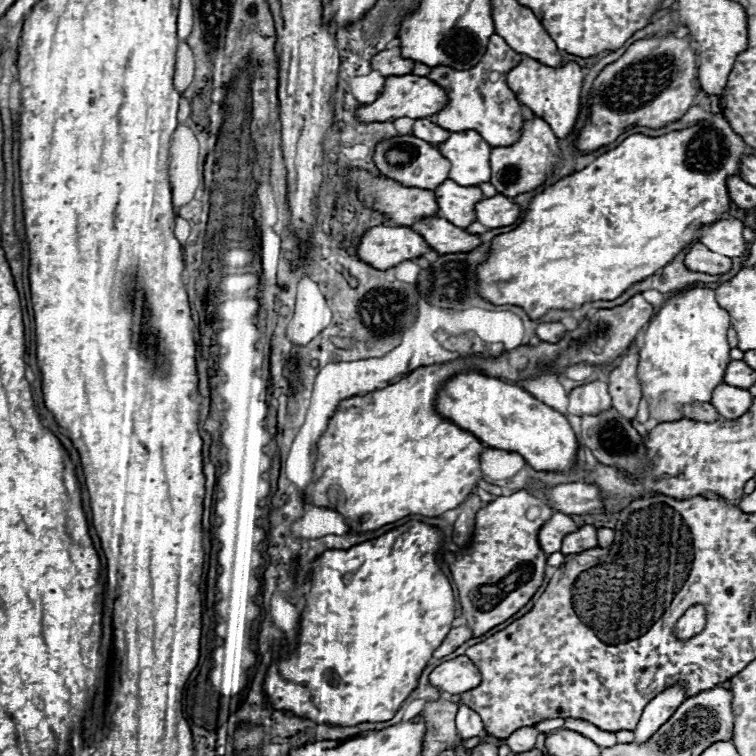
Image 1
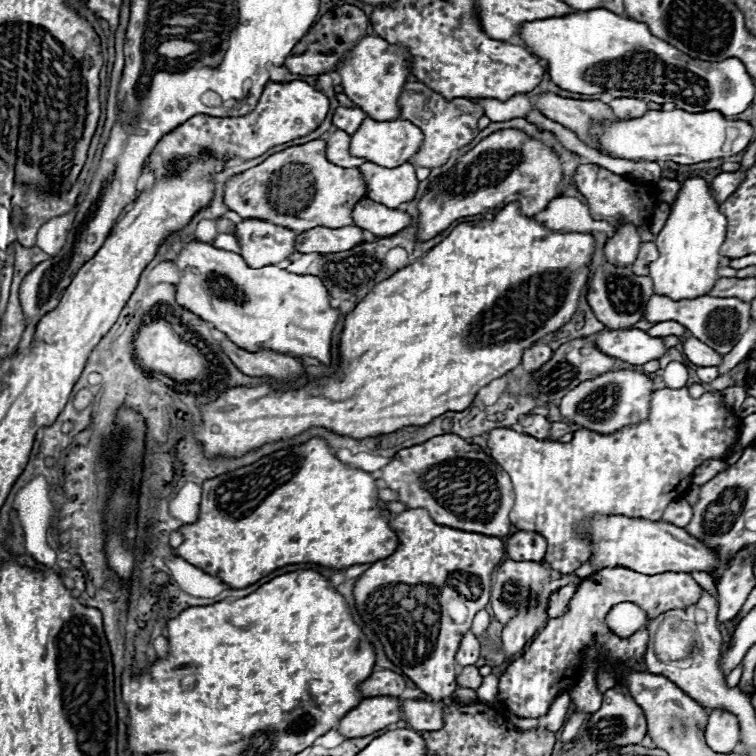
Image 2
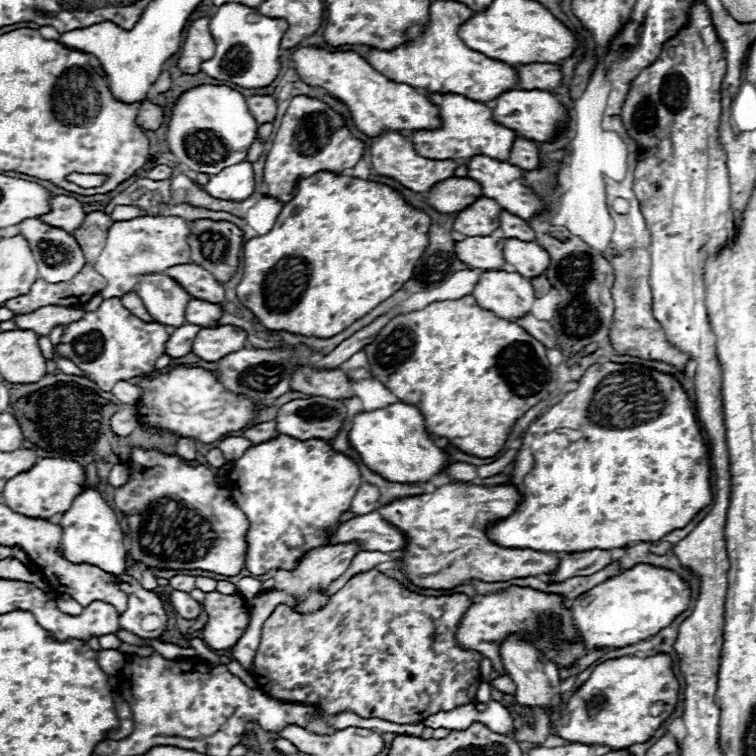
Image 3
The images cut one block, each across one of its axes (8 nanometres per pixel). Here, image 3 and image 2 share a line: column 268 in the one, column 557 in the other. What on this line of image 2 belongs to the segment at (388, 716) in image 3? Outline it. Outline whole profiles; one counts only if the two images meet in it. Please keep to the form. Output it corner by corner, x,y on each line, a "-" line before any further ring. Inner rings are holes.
624,566
614,568
602,568
596,574
584,578
574,594
574,598
568,604
568,610
558,618
548,618
546,626
536,634
536,638
530,642
530,648
524,650
520,658
516,658
508,670
500,676
500,700
504,706
520,716
520,718
538,718
544,716
552,704
552,700
568,690
570,684
576,684
578,678
568,676
582,676
584,672
584,660
588,660
588,650
598,644
600,646
600,668
602,666
618,666
614,672
648,672
644,662
644,652
647,649
649,632
646,629
638,630
629,638
618,638
610,630
606,630
606,614
612,606
620,602
634,602
646,612
660,614
674,608
686,610
688,606
696,604
702,596
702,588
696,584
696,580
686,572
664,572
646,576
640,572
634,572

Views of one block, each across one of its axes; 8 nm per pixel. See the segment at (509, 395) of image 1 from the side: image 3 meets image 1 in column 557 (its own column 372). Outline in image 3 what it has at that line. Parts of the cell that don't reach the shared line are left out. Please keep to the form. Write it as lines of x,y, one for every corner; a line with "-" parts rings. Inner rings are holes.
394,402
380,410
356,414
352,418
348,440
362,462
390,482
426,482
446,466
446,452
438,450
430,440
422,412
406,402

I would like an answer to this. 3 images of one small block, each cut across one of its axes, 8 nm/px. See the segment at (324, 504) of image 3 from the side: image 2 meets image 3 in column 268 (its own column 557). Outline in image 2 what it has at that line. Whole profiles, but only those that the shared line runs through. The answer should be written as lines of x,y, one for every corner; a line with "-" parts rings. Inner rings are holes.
688,386
672,390
654,390
650,398
650,412
646,420
624,426
612,434
598,434
592,430
576,430
572,442
562,444
558,440
538,440
534,436
510,430
494,428
488,438
492,458
510,474
514,482
516,502
510,512
510,520
518,530
536,530
548,540
548,552
544,560
560,574
572,574
582,562
588,562
590,540
580,538
580,524
592,516
628,516
660,520
664,508
686,494
692,484
694,470
706,460
722,460
738,442
742,418
726,404
722,392
704,392
700,398
692,398

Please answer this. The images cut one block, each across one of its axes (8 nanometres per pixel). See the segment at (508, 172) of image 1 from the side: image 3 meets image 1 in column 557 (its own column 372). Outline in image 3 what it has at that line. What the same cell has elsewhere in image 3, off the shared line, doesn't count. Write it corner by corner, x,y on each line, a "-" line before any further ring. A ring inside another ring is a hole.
382,132
370,138
370,154
372,154
372,170
378,176
388,176
414,192
428,192
436,182
452,178
454,170
458,168
458,162
454,160
430,160
430,158
418,156
410,140
396,132

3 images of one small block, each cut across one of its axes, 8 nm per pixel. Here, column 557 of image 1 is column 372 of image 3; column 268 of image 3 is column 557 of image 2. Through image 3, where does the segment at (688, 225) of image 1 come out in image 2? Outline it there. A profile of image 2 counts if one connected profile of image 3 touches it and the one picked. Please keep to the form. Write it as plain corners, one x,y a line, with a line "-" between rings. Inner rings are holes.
518,202
506,204
494,220
476,220
476,222
466,222
458,224
448,238
444,238
438,246
434,246
426,256
418,258
414,264
408,264
406,268
398,270
394,276
386,278
376,286
344,320
344,330
340,334
340,370
344,372
344,380
336,378
322,378
322,380
310,380
302,388
286,388
284,392
274,392
268,384
260,386
234,386
228,388
218,400
200,406
202,410
202,426
194,428
196,438
204,444
204,450
208,456
236,456
236,454
246,454
248,450
254,450
256,446
262,446
264,442
276,442
276,440
286,440
292,438
312,426
324,426
336,434
352,436
352,438
366,438
368,434
390,434
392,430
398,430
400,426
424,426
424,422
432,422
432,418
438,418
440,414
448,410
466,410
472,400
476,398
478,390
492,380
504,376
512,368
516,368
522,360
522,354
526,348
530,348
536,340
542,336
556,332
562,328
576,312
580,292
586,286
590,278
590,264
592,264
592,254
594,254
594,236
586,232
554,232
546,226
542,226
536,218
524,216
520,210

